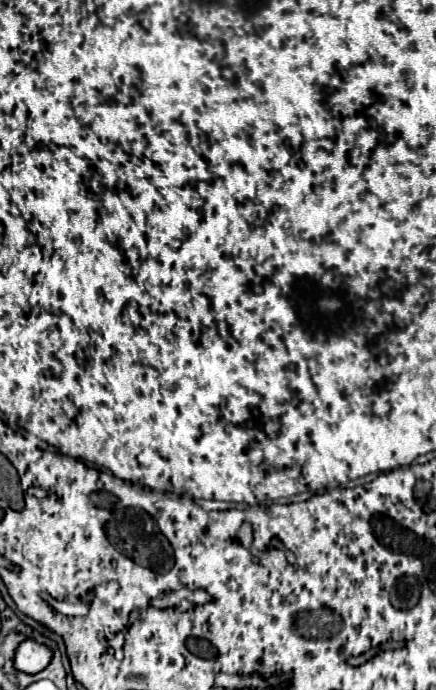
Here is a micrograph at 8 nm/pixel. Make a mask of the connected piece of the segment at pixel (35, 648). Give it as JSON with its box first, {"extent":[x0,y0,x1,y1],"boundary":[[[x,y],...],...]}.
{"extent":[14,638,52,674],"boundary":[[[28,638],[18,646],[14,666],[22,672],[36,674],[36,672],[40,672],[42,668],[48,666],[50,658],[52,658],[52,652],[44,644],[38,644],[38,642]]]}

